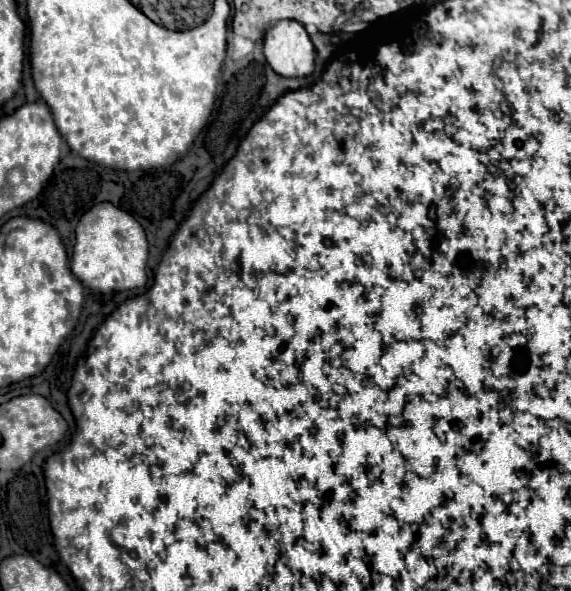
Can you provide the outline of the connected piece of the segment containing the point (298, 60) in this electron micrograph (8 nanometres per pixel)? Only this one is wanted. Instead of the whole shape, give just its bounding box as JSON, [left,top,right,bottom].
[264,20,314,78]

